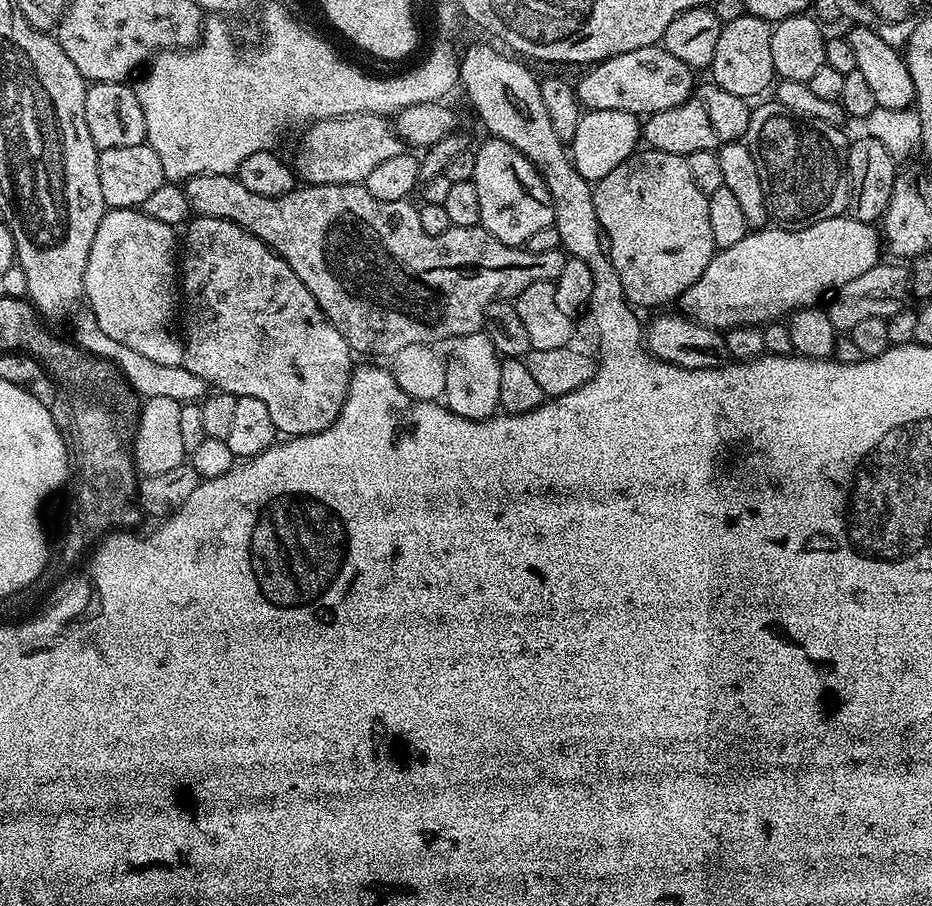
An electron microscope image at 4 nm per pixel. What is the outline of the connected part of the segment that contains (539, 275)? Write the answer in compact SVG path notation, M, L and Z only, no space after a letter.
M198 174L183 181L182 187L191 211L196 216L222 218L234 222L267 244L277 256L281 256L290 266L290 270L294 270L294 274L298 274L298 278L302 278L306 290L310 290L310 294L314 294L318 306L324 311L324 317L335 326L338 334L342 334L342 338L346 338L353 353L365 352L368 355L365 357L368 358L380 358L376 356L390 358L398 350L403 350L405 346L418 346L419 344L436 346L439 345L439 340L450 339L449 341L451 341L453 338L479 332L483 329L484 311L486 306L490 306L490 302L512 300L519 292L526 290L526 286L530 286L530 282L556 281L558 274L562 274L562 266L566 259L565 253L560 248L545 250L542 254L538 254L523 246L503 244L498 242L498 238L494 238L487 230L479 226L451 227L446 230L446 234L431 236L426 234L426 230L422 230L422 226L418 222L418 207L415 203L412 204L408 200L382 202L379 198L374 198L374 194L365 190L363 184L310 184L297 186L291 192L282 194L278 198L266 198L262 194L253 194L252 191L246 190L246 186L242 186L242 182L237 180L235 175Z

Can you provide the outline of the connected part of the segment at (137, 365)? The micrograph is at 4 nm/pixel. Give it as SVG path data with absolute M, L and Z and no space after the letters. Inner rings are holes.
M84 306L82 310L72 320L72 332L75 343L79 344L90 354L100 356L103 360L108 360L114 366L118 366L120 373L130 382L130 386L135 390L137 396L144 400L150 398L174 398L180 404L190 404L199 402L209 395L210 385L198 374L190 374L183 364L178 366L162 366L162 362L154 362L150 358L138 354L138 350L130 350L130 346L122 346L122 342L114 342L110 334L102 331L102 326L98 326L98 318L94 318L92 309Z

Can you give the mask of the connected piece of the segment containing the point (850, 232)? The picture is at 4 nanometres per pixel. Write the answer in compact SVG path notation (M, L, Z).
M848 214L835 216L805 228L765 226L749 231L748 235L742 238L742 242L719 249L706 266L706 270L702 270L702 278L698 278L698 282L694 282L690 290L682 293L678 307L689 320L697 320L707 328L727 330L741 326L763 326L783 321L800 308L819 305L833 290L853 278L858 278L858 274L866 274L866 270L881 263L881 260L881 233L873 225L853 220Z

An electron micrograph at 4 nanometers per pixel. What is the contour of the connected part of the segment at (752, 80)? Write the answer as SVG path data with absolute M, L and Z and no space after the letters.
M743 14L733 21L725 23L718 34L717 46L714 47L710 65L711 83L717 84L730 94L738 94L745 98L760 96L773 87L777 79L774 70L774 57L770 51L770 38L773 25L767 20Z

